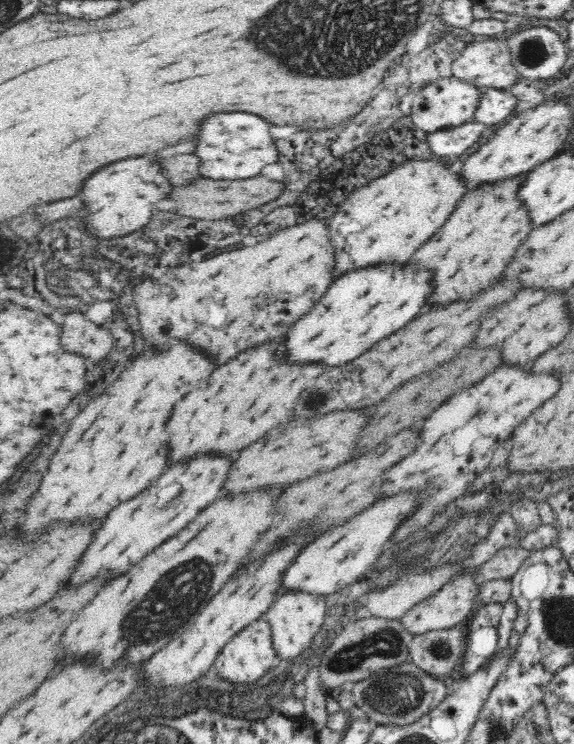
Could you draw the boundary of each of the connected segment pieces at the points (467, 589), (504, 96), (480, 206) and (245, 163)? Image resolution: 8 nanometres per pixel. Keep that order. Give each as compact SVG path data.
M462 571L431 597L415 604L404 616L399 618L399 623L412 636L422 635L431 630L444 630L458 626L459 623L467 620L473 613L475 609L474 599L478 591L479 582L472 576L471 571Z
M483 90L473 120L487 126L500 124L512 116L516 105L517 96L509 90Z
M512 176L470 190L440 232L408 260L408 266L424 266L434 272L432 304L472 298L480 290L492 286L492 282L502 274L500 270L510 262L510 254L516 250L516 244L532 230L530 214L516 198L520 184L522 178Z
M220 112L204 118L194 154L200 158L200 174L212 180L249 179L278 158L278 150L268 134L268 122L246 112Z

